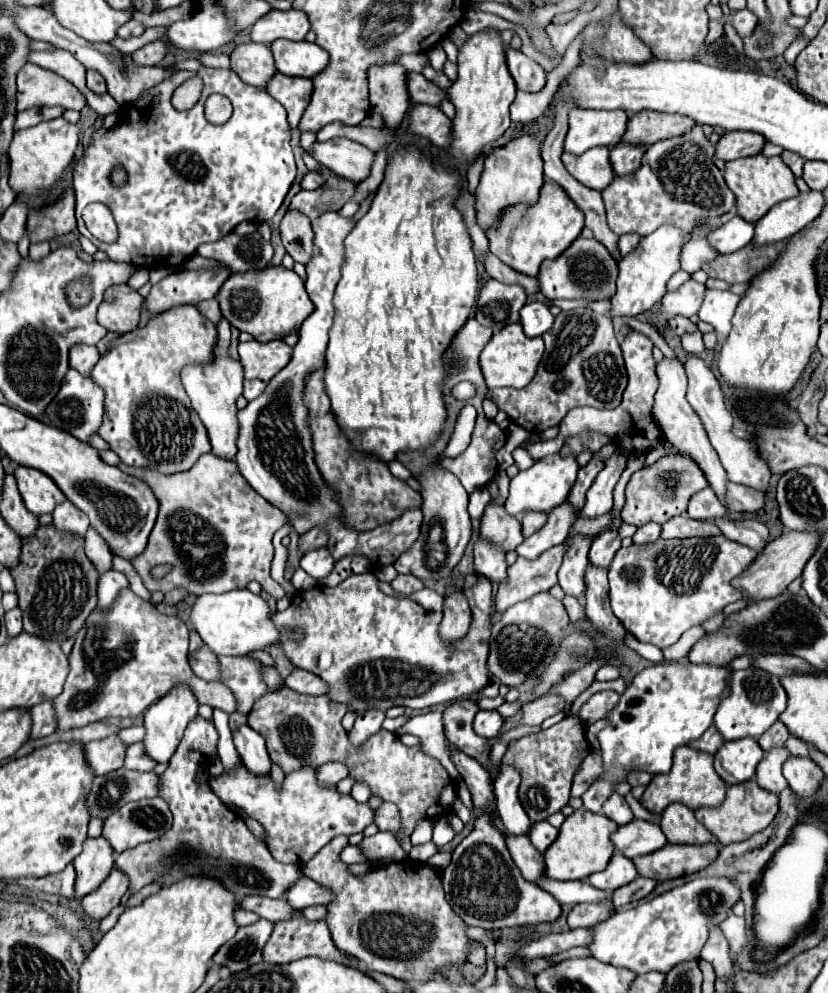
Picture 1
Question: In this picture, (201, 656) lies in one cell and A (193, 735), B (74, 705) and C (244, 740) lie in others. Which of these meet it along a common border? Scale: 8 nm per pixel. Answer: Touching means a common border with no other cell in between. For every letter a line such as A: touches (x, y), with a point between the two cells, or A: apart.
A: apart
B: touches (197, 675)
C: apart

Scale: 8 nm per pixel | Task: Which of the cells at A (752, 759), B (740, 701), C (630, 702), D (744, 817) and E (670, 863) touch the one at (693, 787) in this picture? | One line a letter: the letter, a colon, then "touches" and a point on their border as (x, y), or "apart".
A: touches (718, 772)
B: apart
C: touches (672, 761)
D: touches (714, 806)
E: apart

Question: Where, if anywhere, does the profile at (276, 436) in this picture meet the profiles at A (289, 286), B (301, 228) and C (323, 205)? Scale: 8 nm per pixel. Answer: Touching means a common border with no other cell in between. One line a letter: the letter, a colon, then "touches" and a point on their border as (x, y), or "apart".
A: touches (311, 302)
B: touches (313, 242)
C: touches (323, 214)

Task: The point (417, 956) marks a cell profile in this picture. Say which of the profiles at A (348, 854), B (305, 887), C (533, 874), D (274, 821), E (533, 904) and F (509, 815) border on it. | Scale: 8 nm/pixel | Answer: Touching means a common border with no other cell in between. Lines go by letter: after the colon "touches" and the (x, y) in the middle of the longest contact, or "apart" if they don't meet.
A: touches (339, 855)
B: touches (320, 887)
C: apart
D: touches (324, 846)
E: touches (447, 901)
F: apart

